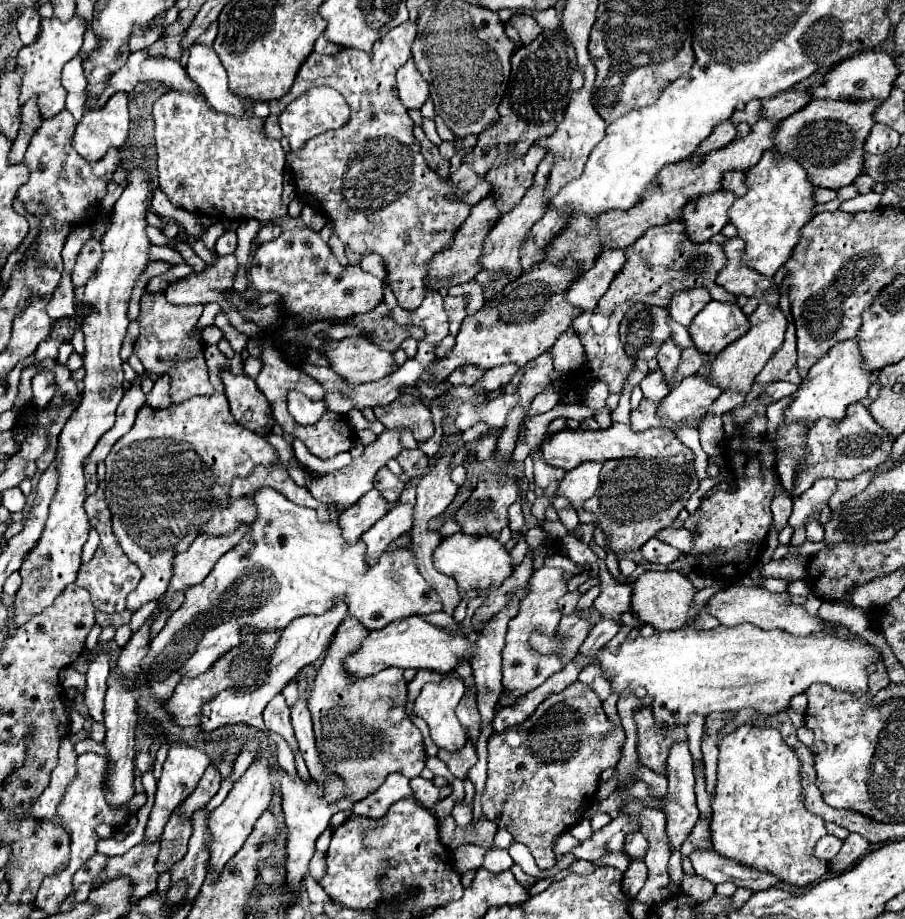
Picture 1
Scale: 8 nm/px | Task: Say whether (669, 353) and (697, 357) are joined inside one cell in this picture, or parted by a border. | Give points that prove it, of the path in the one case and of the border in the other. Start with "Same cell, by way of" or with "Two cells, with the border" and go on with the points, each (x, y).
Two cells, with the border (673, 385), (673, 377), (675, 377), (676, 370), (680, 365), (683, 349)

